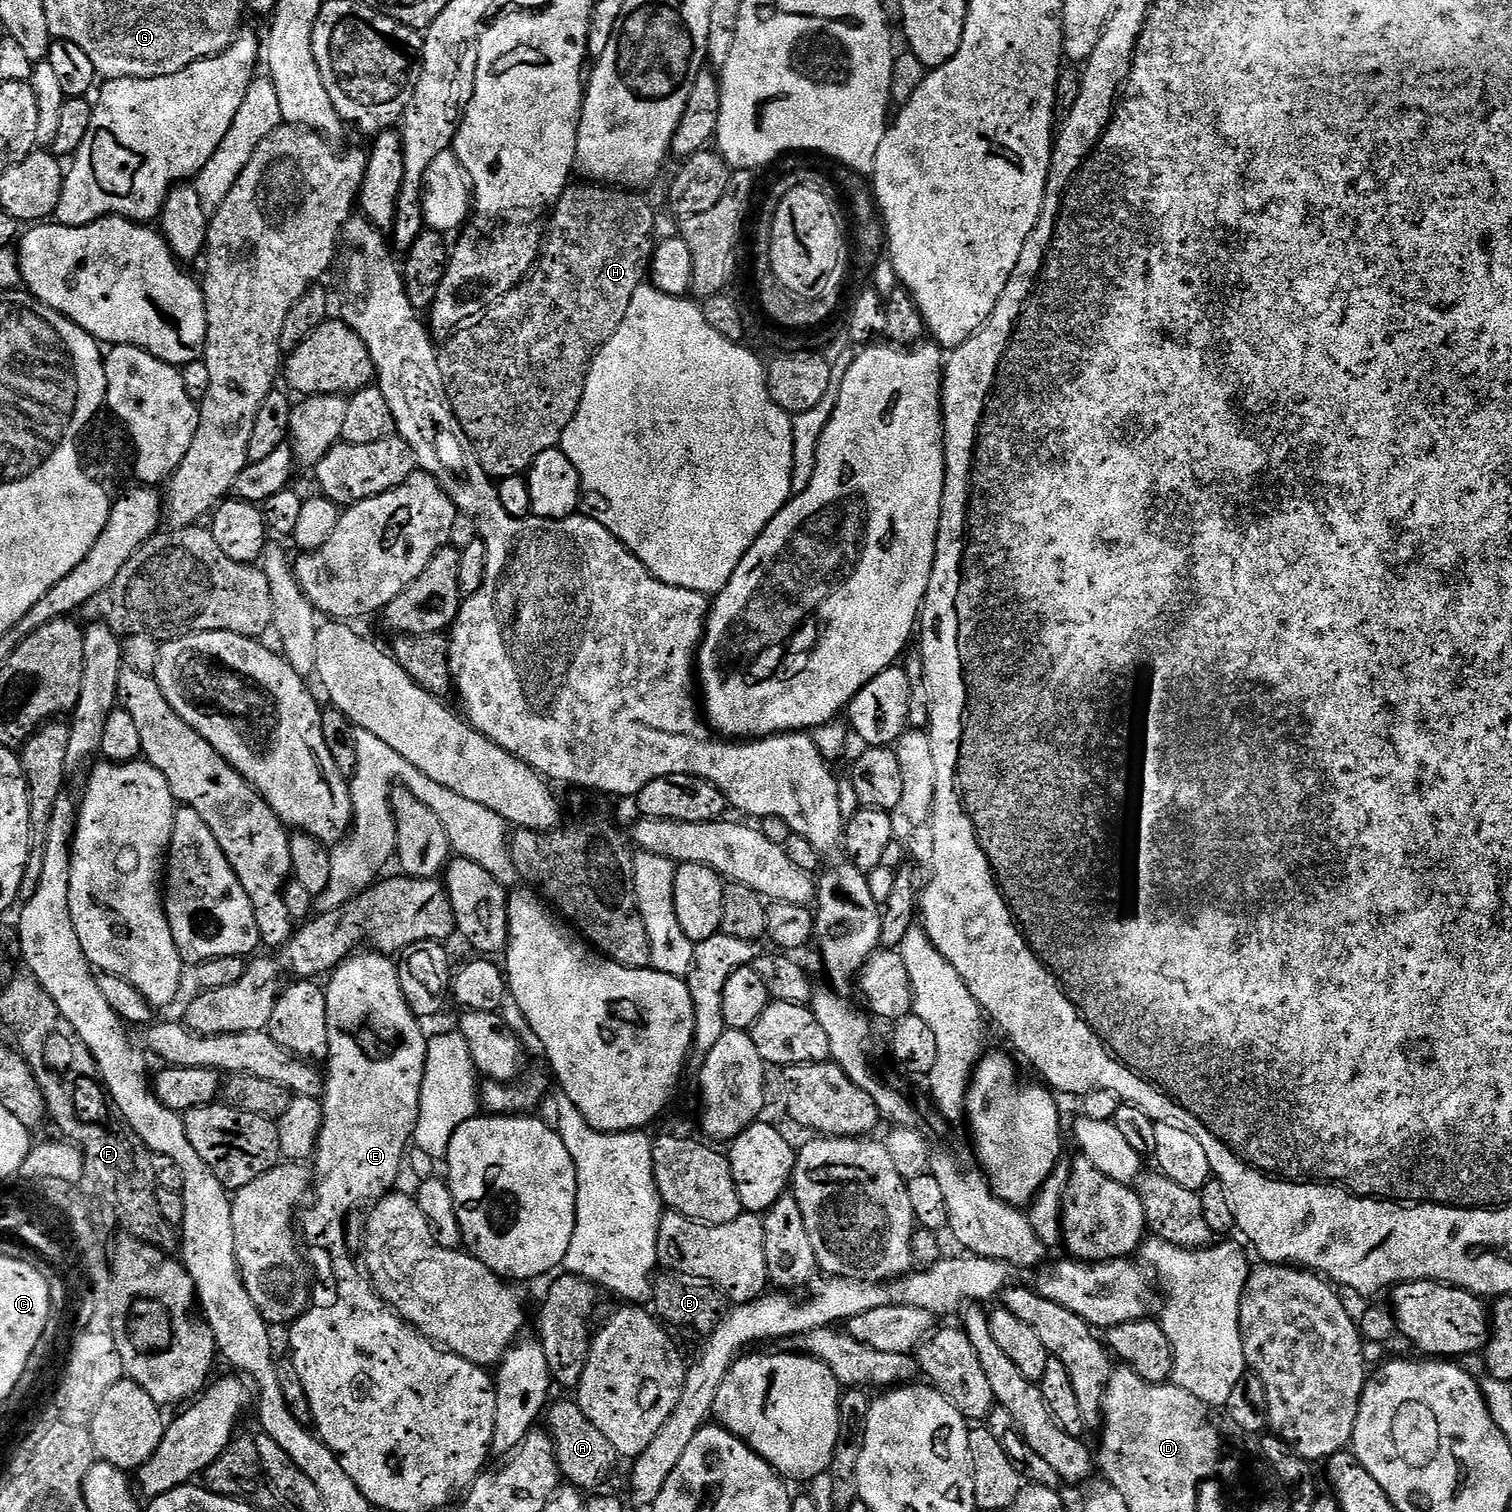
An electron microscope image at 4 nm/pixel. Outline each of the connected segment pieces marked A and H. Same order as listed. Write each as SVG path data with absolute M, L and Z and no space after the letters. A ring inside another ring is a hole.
M575 1399L560 1400L551 1405L546 1412L546 1431L556 1447L556 1461L560 1467L560 1475L575 1489L586 1490L600 1484L616 1468L618 1457L614 1446L606 1439L606 1434L582 1414L580 1405Z
M595 182L580 183L584 184L573 183L565 188L560 199L556 201L552 226L548 230L548 236L546 232L543 237L538 263L528 279L522 281L514 290L510 290L510 294L506 294L491 308L487 308L481 316L457 328L438 348L438 366L442 370L442 382L444 393L448 395L448 405L458 418L466 438L470 438L476 457L480 459L482 470L486 470L486 474L493 478L527 473L528 467L534 462L534 458L538 458L538 454L542 454L542 450L550 450L559 445L566 426L570 426L574 414L578 414L578 406L582 402L582 394L588 381L588 369L592 366L593 358L618 330L618 326L622 326L622 318L626 318L626 310L630 310L630 298L634 298L641 284L645 283L646 273L652 263L652 251L657 245L656 212L640 197L643 195L636 190L601 186Z

